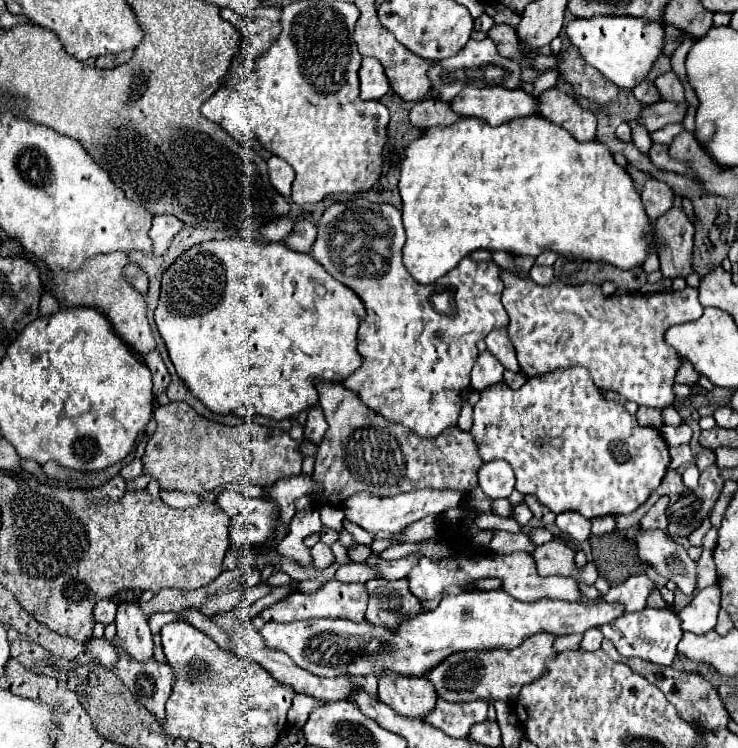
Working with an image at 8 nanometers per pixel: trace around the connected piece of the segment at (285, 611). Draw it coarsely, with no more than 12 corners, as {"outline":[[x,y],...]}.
{"outline":[[329,581],[261,611],[265,621],[365,621],[365,583]]}

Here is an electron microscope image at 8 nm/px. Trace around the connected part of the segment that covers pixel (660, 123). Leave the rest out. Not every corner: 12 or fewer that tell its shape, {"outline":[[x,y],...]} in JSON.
{"outline":[[659,101],[643,109],[639,123],[649,133],[681,123],[687,101]]}

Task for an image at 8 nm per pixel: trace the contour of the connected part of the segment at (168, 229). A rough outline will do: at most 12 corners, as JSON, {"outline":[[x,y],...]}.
{"outline":[[155,215],[149,237],[163,255],[183,229],[173,215]]}

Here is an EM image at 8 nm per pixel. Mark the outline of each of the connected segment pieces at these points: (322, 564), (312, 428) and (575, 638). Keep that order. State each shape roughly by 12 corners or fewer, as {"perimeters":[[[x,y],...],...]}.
{"perimeters":[[[321,543],[311,549],[313,567],[325,569],[333,563],[331,547]],[[319,405],[305,421],[303,437],[319,443],[327,431],[327,421]],[[561,635],[555,643],[557,653],[579,649],[583,635]]]}

